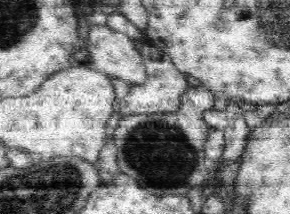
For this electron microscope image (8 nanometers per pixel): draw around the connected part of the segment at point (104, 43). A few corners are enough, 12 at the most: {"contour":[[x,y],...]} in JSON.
{"contour":[[91,24],[90,65],[130,85],[147,78],[124,33]]}

